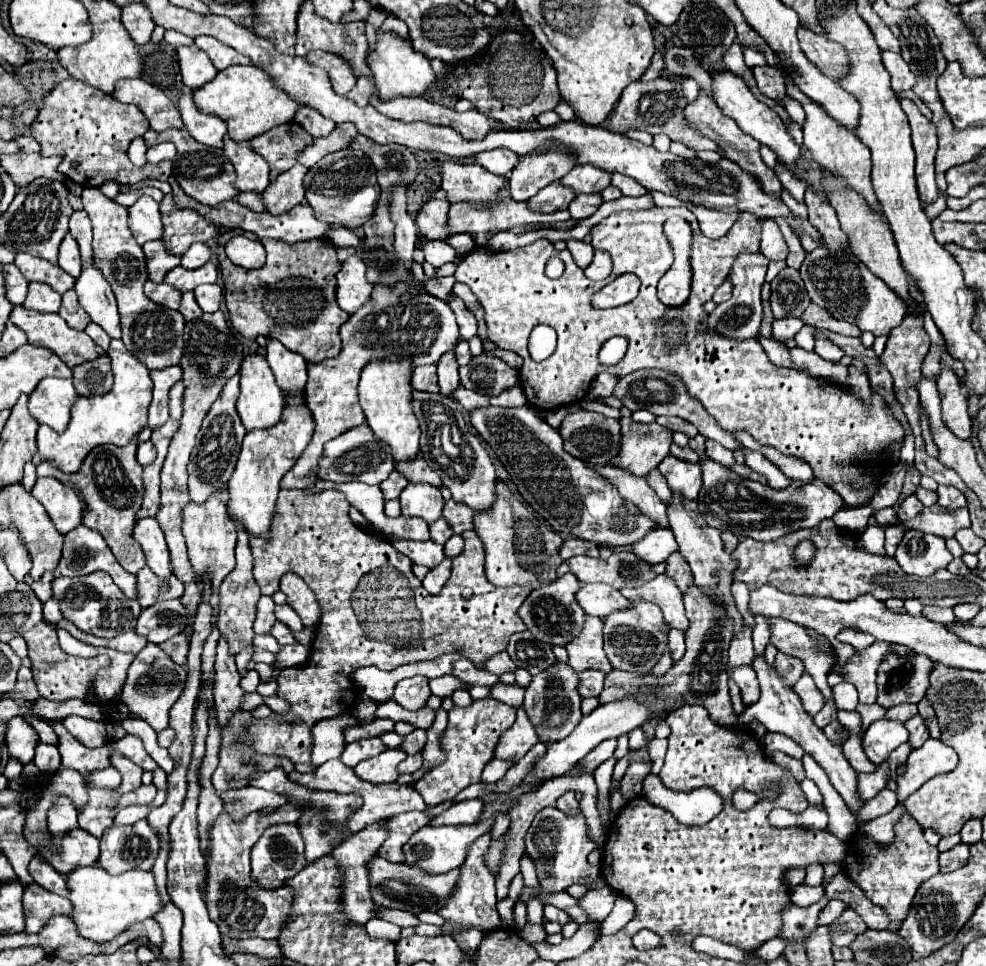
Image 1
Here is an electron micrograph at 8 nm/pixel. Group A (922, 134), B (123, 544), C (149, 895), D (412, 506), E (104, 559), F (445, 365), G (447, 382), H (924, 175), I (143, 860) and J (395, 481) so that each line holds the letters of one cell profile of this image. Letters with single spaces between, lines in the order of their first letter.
A H
B
C
D
E
F G
I
J

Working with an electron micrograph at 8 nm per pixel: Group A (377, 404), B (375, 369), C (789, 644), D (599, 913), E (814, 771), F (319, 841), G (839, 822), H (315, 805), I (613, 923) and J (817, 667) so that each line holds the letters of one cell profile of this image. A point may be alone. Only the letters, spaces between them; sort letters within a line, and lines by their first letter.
A B
C J
D
E G
F H
I

